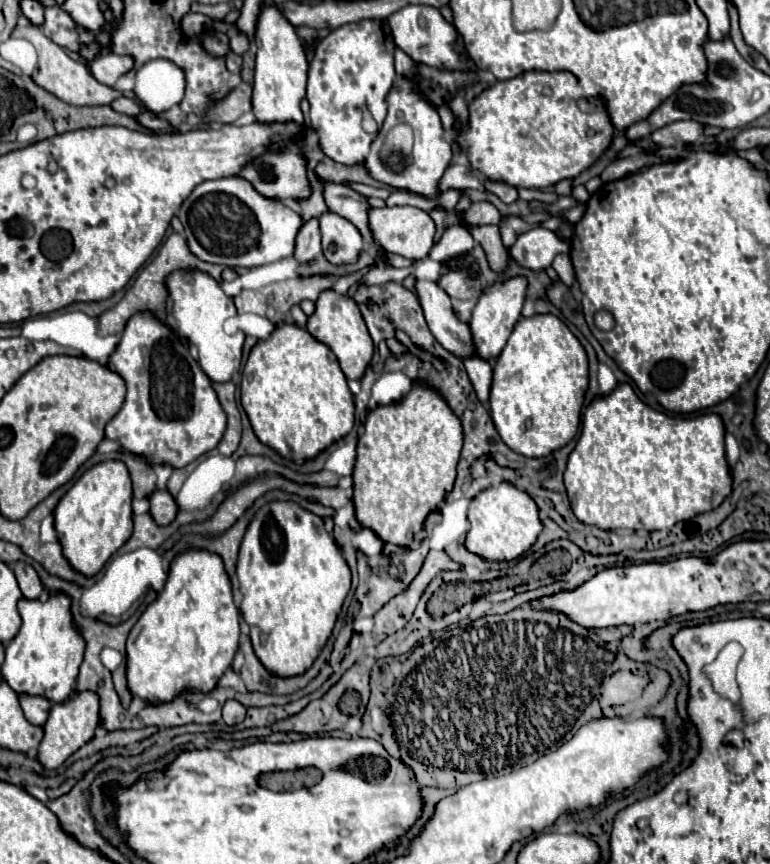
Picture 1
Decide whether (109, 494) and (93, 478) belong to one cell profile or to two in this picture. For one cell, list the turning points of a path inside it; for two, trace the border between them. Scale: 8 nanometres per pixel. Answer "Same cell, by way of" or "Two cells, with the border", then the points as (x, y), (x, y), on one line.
Same cell, by way of (101, 486)

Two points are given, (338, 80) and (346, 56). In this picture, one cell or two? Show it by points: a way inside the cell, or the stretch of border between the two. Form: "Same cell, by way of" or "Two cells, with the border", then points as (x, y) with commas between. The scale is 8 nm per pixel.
Same cell, by way of (334, 76), (343, 66)

